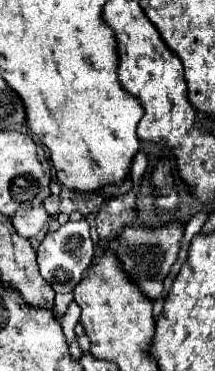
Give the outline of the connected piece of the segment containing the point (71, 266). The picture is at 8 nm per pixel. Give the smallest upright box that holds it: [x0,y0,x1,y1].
[37,217,95,293]

